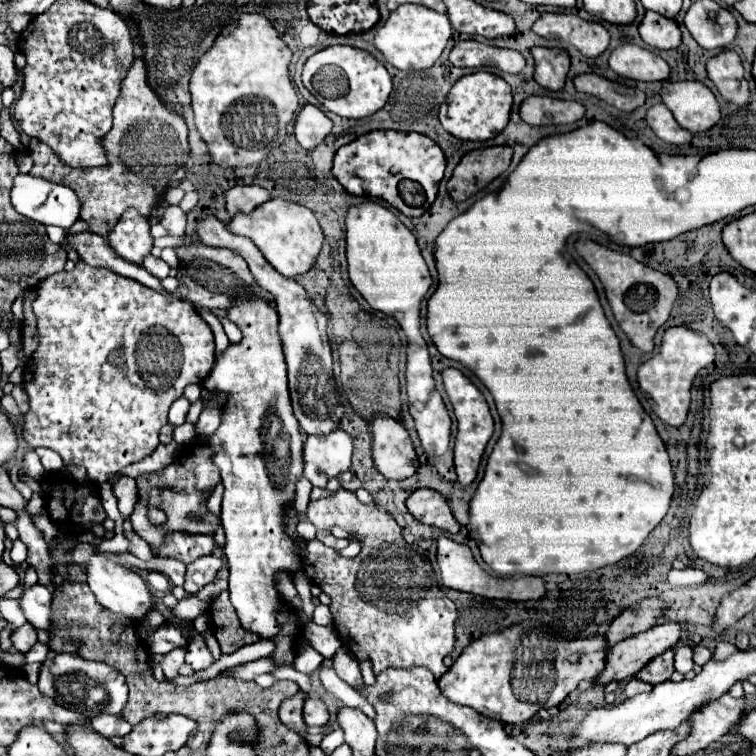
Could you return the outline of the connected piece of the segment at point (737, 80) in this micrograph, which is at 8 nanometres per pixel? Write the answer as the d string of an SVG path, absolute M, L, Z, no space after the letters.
M723 50L707 62L707 76L715 84L723 100L733 104L747 104L749 86L743 78L743 66L735 50Z

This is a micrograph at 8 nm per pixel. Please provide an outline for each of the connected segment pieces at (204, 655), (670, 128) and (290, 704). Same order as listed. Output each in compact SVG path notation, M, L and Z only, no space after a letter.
M201 634L195 636L195 638L189 642L189 648L187 648L187 664L189 664L195 672L199 672L199 670L209 668L213 662L215 662L215 660L213 660L211 652L207 650L207 646L205 646L205 642L203 642L203 636L201 636Z
M655 104L647 110L647 124L651 126L651 130L663 140L663 142L669 142L669 144L689 144L693 134L685 128L681 128L673 114L669 112L669 108L665 104Z
M299 690L295 696L287 698L287 702L283 700L283 704L281 704L281 708L279 708L279 718L281 718L281 722L283 722L287 728L299 732L301 736L305 736L305 730L307 730L307 724L303 722L303 716L301 716L305 698L307 698L307 694L305 694L303 690Z

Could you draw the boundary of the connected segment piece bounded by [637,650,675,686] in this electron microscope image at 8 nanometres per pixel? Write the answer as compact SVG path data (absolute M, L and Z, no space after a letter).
M667 650L663 656L657 656L655 660L651 660L639 674L637 678L649 682L649 684L661 684L661 682L667 682L671 678L671 674L675 672L673 668L673 652Z

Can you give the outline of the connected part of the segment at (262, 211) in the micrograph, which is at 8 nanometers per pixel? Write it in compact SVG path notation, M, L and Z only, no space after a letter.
M271 198L259 208L255 208L251 214L235 216L227 226L233 234L251 238L251 242L261 250L265 260L279 274L289 278L305 274L315 264L315 258L325 240L315 214L309 208L303 208L301 204L287 202L283 198Z

